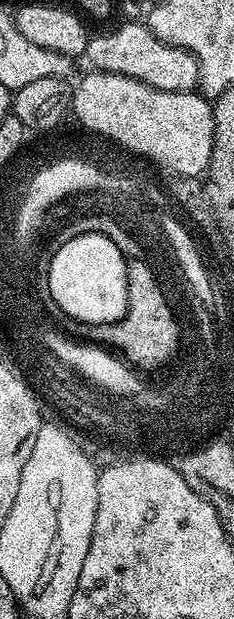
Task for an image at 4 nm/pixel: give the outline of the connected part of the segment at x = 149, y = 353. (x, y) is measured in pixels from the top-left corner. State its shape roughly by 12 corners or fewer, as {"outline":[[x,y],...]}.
{"outline":[[146,267],[127,268],[125,317],[66,315],[69,338],[135,369],[163,362],[175,324]]}

